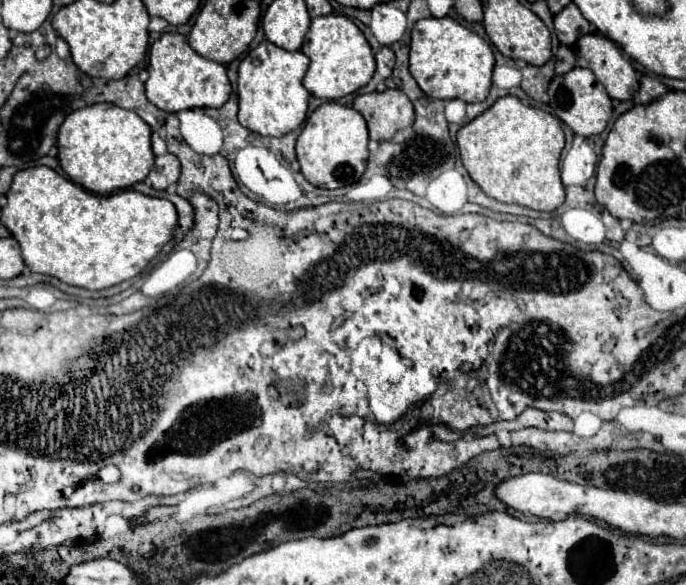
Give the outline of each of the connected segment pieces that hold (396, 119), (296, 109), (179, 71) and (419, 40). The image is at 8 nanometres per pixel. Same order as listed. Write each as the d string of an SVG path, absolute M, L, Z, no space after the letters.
M401 90L363 94L353 100L353 108L367 120L371 140L391 140L397 130L413 124L413 104Z
M269 40L261 42L255 50L251 50L239 64L239 122L241 126L263 136L281 136L301 126L303 120L307 118L307 100L309 100L309 92L301 84L307 68L309 68L309 58L301 50L289 52L275 46Z
M163 34L159 40L153 42L149 50L147 70L147 98L165 112L181 112L189 108L221 108L231 94L225 66L199 56L181 34Z
M423 18L417 20L411 30L411 54L409 70L417 80L419 88L431 98L459 98L463 102L483 102L489 96L491 72L495 56L491 46L463 28L457 20L445 18Z

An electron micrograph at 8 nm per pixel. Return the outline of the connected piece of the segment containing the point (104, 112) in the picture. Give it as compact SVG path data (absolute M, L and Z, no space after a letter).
M93 104L69 114L59 128L57 146L65 174L95 194L111 194L143 182L155 162L151 126L137 112L113 104Z

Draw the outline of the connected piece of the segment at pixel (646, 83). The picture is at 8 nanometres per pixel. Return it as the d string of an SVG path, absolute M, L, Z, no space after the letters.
M643 76L641 78L641 90L637 94L637 102L639 104L647 104L647 102L655 100L657 96L661 96L665 92L667 92L665 84L661 84L655 76Z

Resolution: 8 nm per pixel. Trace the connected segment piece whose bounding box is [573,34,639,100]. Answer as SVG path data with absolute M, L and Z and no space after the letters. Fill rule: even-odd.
M585 34L575 42L573 52L577 56L577 66L589 68L607 88L611 98L631 100L639 90L639 80L631 62L609 38L599 34Z

